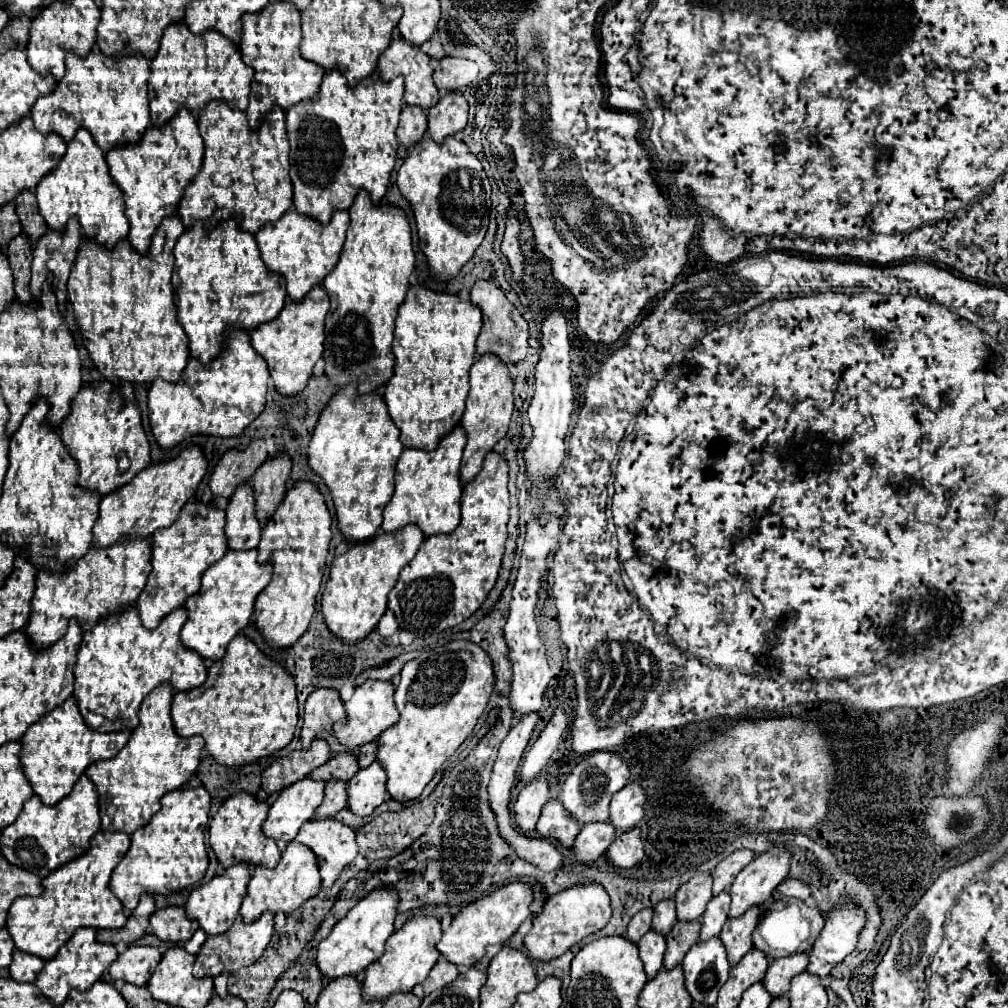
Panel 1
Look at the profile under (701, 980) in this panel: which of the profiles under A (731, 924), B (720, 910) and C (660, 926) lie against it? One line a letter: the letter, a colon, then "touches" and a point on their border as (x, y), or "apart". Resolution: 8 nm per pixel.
A: touches (725, 950)
B: touches (708, 937)
C: apart

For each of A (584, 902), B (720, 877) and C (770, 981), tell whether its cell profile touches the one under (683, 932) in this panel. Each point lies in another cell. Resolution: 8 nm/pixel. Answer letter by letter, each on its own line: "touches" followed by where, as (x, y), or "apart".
A: apart
B: apart
C: apart

